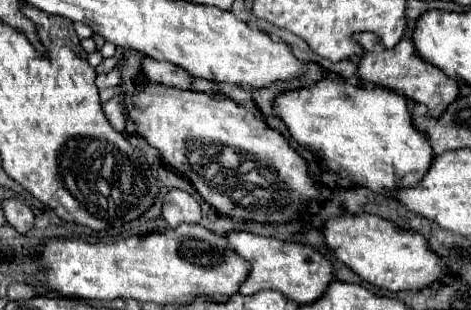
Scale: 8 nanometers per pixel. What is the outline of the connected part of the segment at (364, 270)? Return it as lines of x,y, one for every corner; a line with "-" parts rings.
341,215
325,223
325,241
333,255
361,275
367,283
389,291
419,291
447,275
439,255
427,247
427,239
415,231
399,229
379,215

